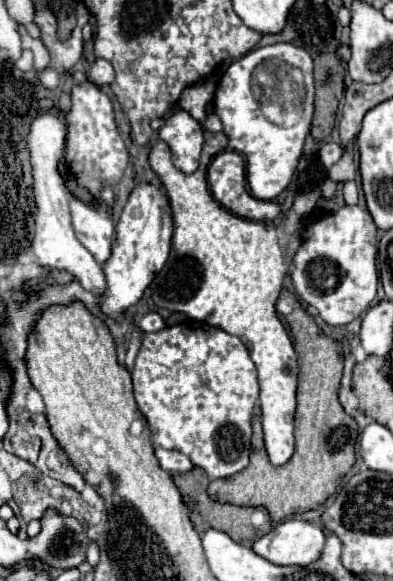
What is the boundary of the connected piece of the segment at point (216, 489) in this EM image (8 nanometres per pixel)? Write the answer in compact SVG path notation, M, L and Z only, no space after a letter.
M280 292L276 310L284 320L298 354L298 406L294 418L296 452L284 466L274 468L268 462L268 454L264 450L260 418L254 414L248 468L230 478L212 480L208 486L208 496L216 502L228 502L234 506L264 506L270 518L274 522L280 522L292 514L320 508L336 492L342 478L354 466L358 426L350 416L346 416L338 402L338 386L344 368L342 346L318 330L316 322L302 310L298 298L292 292Z

